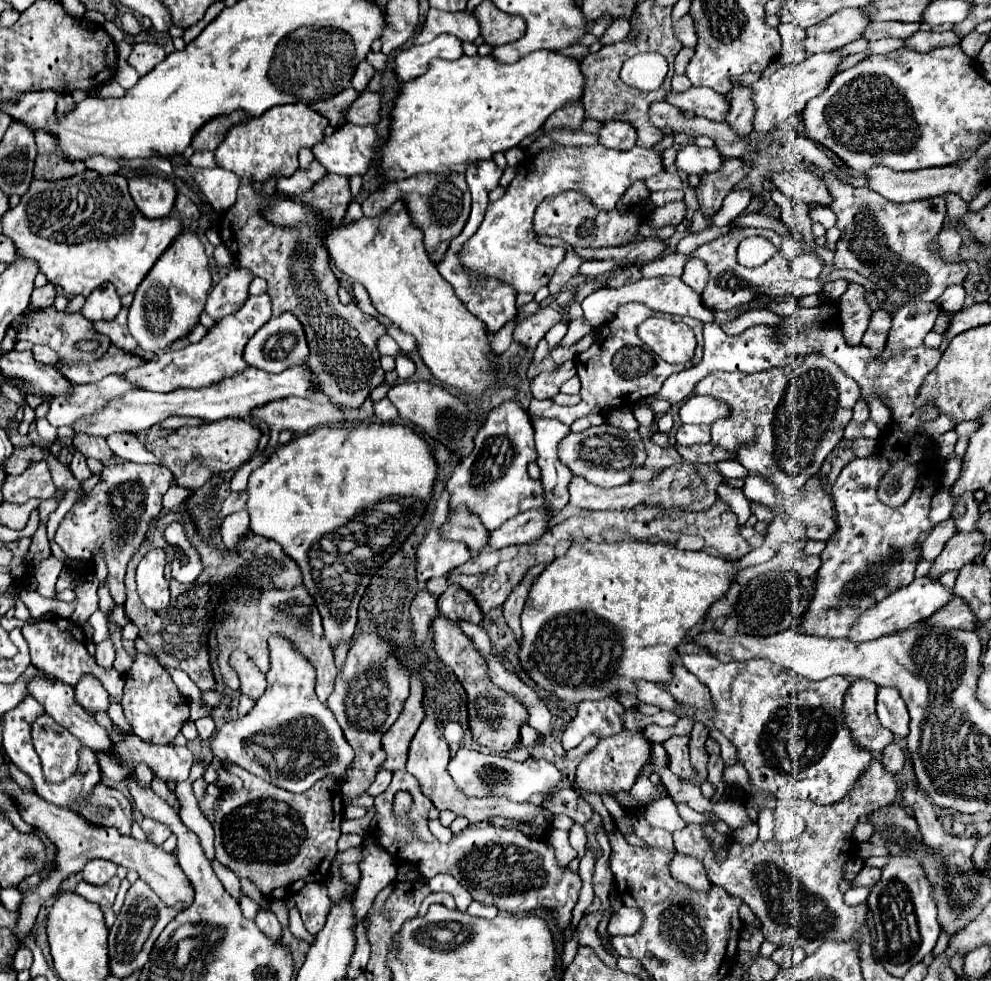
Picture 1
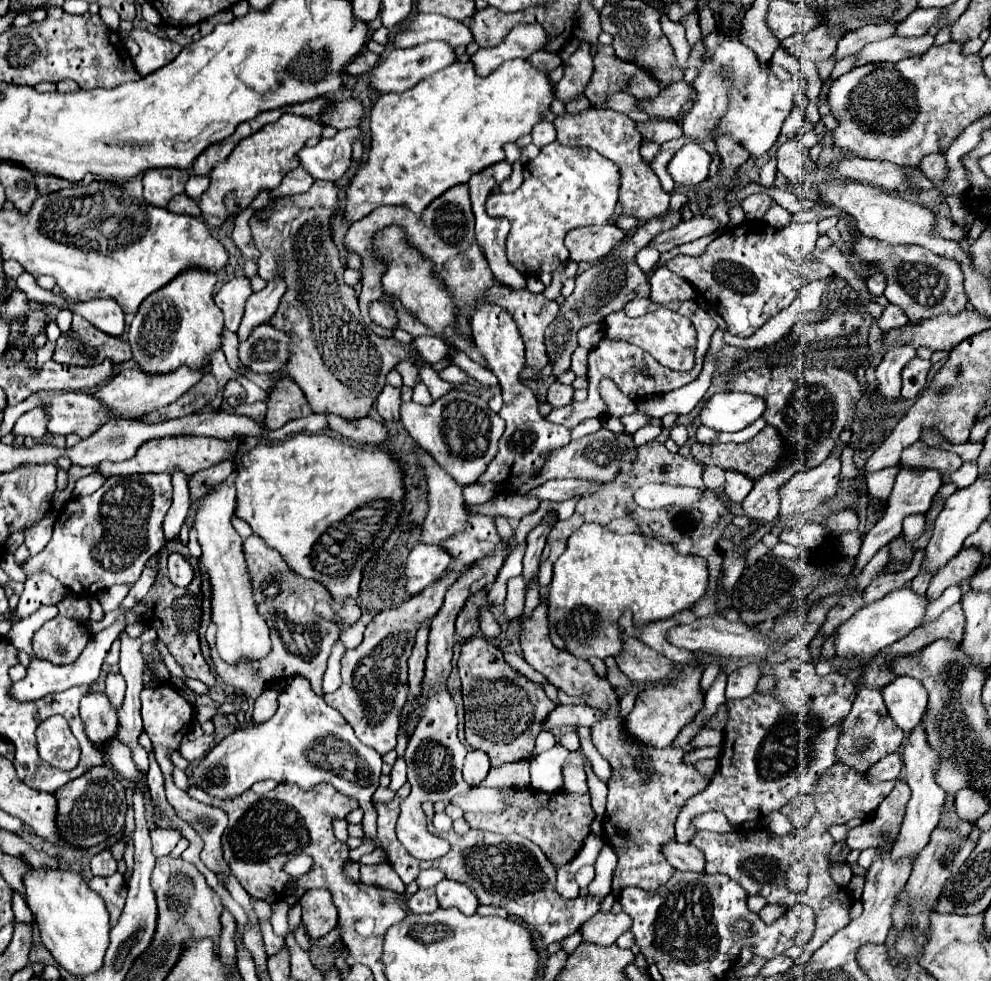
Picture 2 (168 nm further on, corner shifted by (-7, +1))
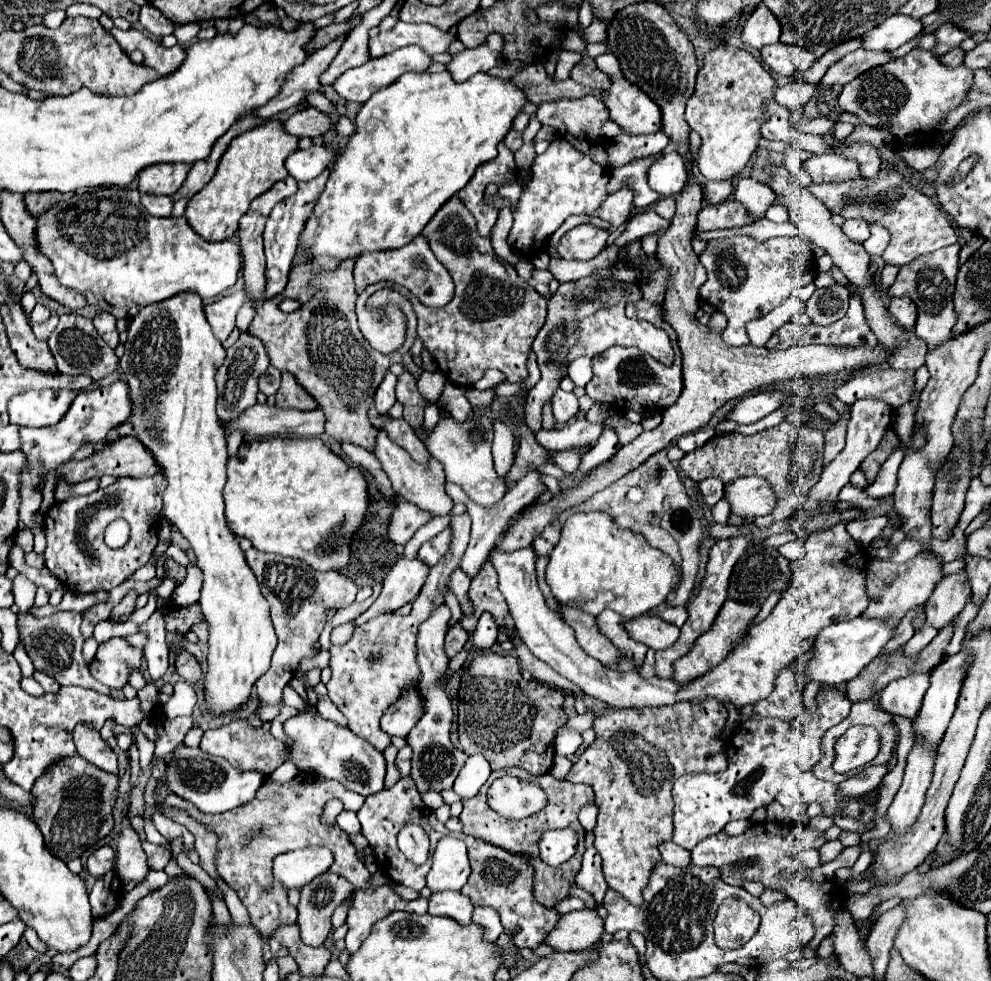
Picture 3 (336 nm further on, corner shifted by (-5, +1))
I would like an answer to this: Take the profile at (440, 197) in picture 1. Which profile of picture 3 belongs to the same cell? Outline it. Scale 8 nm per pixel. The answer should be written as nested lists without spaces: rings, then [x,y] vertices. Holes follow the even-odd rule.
[[[453,196],[449,202],[445,202],[439,212],[429,220],[429,224],[423,228],[423,236],[429,238],[429,244],[433,246],[435,256],[439,256],[441,264],[449,270],[453,282],[455,282],[455,296],[453,300],[443,308],[429,308],[421,306],[419,300],[415,300],[409,292],[401,292],[409,298],[413,304],[419,326],[417,334],[423,340],[423,346],[429,350],[441,372],[447,376],[451,384],[457,384],[461,388],[471,388],[489,368],[501,370],[509,382],[523,382],[527,378],[527,354],[529,348],[545,324],[547,316],[547,300],[535,292],[535,288],[527,282],[523,282],[519,276],[509,276],[503,262],[495,256],[485,256],[477,250],[477,226],[471,212],[461,204],[457,196]]]

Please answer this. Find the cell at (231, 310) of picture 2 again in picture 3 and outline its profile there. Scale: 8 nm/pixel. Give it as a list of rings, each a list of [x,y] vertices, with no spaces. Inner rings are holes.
[[[237,290],[233,294],[223,296],[221,300],[211,302],[211,304],[205,306],[207,322],[211,324],[211,330],[217,336],[217,340],[225,342],[227,336],[233,332],[235,316],[237,316],[237,310],[241,308],[243,302],[245,302],[245,292]]]

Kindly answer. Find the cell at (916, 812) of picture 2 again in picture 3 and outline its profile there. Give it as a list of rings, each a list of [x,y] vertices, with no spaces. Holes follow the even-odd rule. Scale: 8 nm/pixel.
[[[965,650],[965,652],[959,652],[951,658],[945,658],[937,668],[933,668],[931,686],[929,686],[925,698],[923,698],[923,708],[917,714],[917,718],[913,720],[913,730],[915,730],[917,738],[925,738],[927,742],[939,742],[939,738],[945,734],[949,720],[953,718],[955,706],[957,706],[957,698],[959,698],[959,692],[961,692],[961,684],[965,680],[965,672],[971,666],[969,660],[973,660],[973,658]]]

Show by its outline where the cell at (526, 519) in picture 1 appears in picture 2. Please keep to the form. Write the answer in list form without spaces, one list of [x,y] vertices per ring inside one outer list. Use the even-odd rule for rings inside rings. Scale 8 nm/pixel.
[[[475,514],[471,518],[471,528],[467,528],[467,532],[461,532],[459,536],[455,536],[455,540],[447,540],[447,544],[441,546],[447,552],[453,552],[459,564],[471,564],[473,560],[481,560],[487,554],[491,554],[499,542],[501,536],[497,532],[495,518]]]

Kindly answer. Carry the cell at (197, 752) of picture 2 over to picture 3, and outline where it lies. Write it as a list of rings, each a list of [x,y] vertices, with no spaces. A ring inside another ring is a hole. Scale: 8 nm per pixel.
[[[231,720],[229,724],[225,726],[219,726],[219,728],[213,728],[213,730],[207,730],[203,734],[203,740],[199,744],[199,748],[211,756],[221,756],[225,760],[229,760],[229,764],[237,770],[255,770],[263,776],[269,776],[277,766],[281,766],[287,758],[289,758],[289,752],[287,752],[287,746],[279,740],[275,740],[271,736],[271,732],[265,732],[263,728],[255,728],[251,726],[247,720]]]

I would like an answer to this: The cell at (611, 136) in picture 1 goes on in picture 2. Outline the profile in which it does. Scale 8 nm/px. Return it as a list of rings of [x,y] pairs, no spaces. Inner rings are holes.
[[[589,108],[581,114],[565,114],[559,116],[555,122],[557,128],[557,142],[563,146],[589,146],[595,148],[599,154],[607,156],[615,164],[619,164],[621,170],[621,190],[619,190],[619,202],[623,204],[623,214],[635,216],[639,220],[649,220],[655,216],[661,216],[669,208],[671,194],[661,188],[659,178],[655,172],[643,162],[639,154],[641,146],[641,134],[635,126],[635,122],[621,114],[613,112],[609,108]]]

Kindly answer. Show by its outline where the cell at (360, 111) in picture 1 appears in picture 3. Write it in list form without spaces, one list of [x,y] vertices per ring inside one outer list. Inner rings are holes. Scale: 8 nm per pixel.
[[[307,108],[307,110],[295,112],[289,120],[285,120],[283,128],[285,128],[285,132],[289,132],[297,138],[303,138],[303,136],[315,138],[315,136],[321,136],[327,130],[331,130],[333,122],[327,114],[319,112],[317,108]]]

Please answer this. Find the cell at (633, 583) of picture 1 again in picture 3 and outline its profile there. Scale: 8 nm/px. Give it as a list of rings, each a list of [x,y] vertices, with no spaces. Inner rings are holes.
[[[607,512],[571,514],[545,570],[557,602],[577,606],[593,616],[603,608],[611,608],[625,618],[637,618],[663,604],[675,576],[675,566],[667,554],[649,546],[641,534],[619,528]]]

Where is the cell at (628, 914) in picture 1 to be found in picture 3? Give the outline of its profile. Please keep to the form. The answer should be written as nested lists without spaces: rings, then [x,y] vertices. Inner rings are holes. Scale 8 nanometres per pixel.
[[[595,910],[567,912],[555,924],[555,928],[545,936],[543,944],[551,946],[555,952],[575,952],[589,948],[599,942],[603,934],[603,920]]]

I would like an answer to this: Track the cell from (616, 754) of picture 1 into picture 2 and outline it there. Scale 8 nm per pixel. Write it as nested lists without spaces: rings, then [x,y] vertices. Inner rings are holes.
[[[687,668],[671,688],[647,688],[637,696],[633,712],[625,718],[623,730],[639,744],[647,744],[653,748],[667,748],[673,738],[679,734],[679,730],[693,720],[693,716],[703,706],[703,696],[699,688],[701,668]]]

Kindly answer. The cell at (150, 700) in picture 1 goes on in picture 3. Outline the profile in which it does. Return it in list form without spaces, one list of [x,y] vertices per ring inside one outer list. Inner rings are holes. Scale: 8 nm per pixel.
[[[179,680],[174,684],[174,693],[169,702],[165,706],[159,706],[159,712],[165,718],[175,718],[175,716],[191,716],[193,706],[195,706],[197,698],[195,698],[195,690],[191,684],[187,684],[185,680]]]

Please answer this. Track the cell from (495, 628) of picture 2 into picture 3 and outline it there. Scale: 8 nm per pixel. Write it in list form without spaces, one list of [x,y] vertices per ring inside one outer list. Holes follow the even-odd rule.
[[[457,568],[457,572],[453,570],[451,576],[449,576],[449,588],[455,592],[455,596],[459,598],[461,602],[461,608],[469,608],[469,604],[465,604],[465,596],[467,596],[467,590],[469,590],[469,584],[471,580]]]

